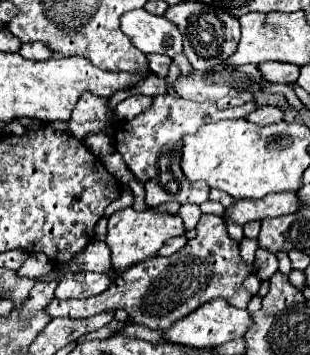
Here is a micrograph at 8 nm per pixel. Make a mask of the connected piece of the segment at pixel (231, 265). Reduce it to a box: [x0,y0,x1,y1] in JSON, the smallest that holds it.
[46,215,254,331]

